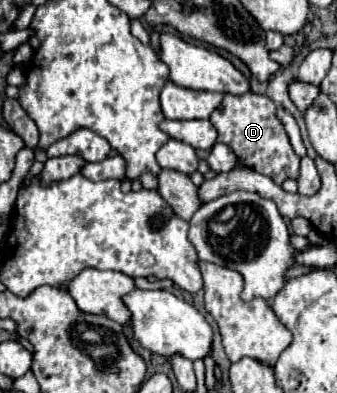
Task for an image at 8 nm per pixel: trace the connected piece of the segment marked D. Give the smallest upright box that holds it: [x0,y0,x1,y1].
[210,93,300,185]

